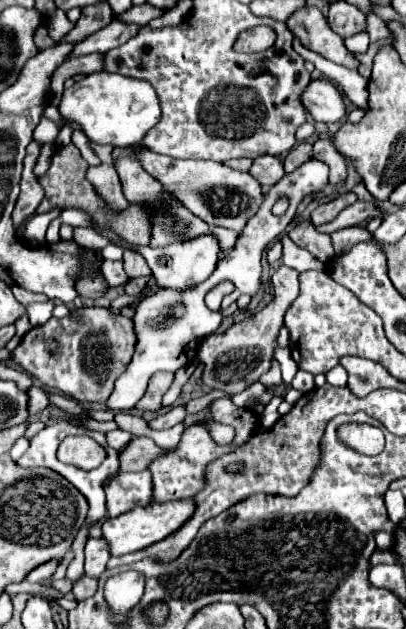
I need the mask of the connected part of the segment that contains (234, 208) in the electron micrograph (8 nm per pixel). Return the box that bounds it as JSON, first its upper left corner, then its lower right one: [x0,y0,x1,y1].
[112,144,264,232]

